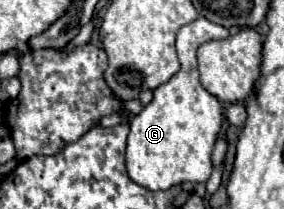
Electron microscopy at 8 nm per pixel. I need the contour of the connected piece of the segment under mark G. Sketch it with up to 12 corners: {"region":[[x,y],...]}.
{"region":[[229,30],[177,32],[181,70],[131,118],[125,164],[149,190],[207,182],[223,106],[197,48]]}

